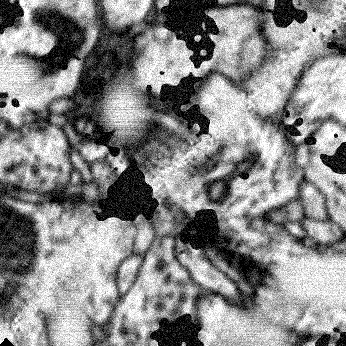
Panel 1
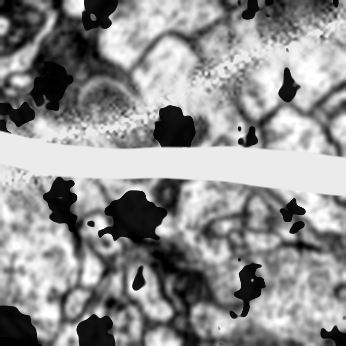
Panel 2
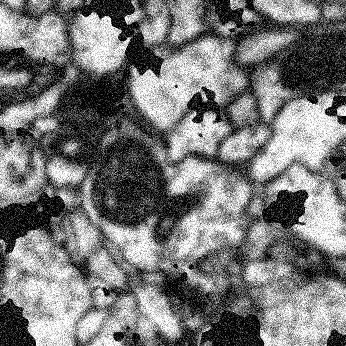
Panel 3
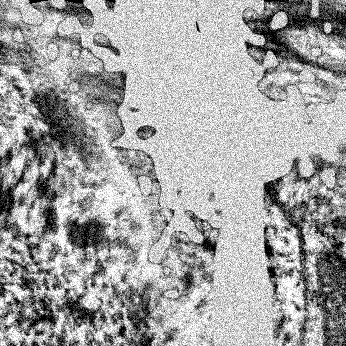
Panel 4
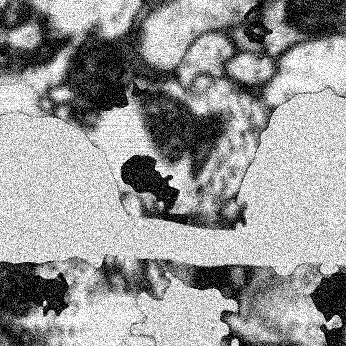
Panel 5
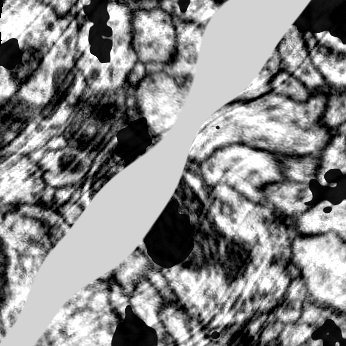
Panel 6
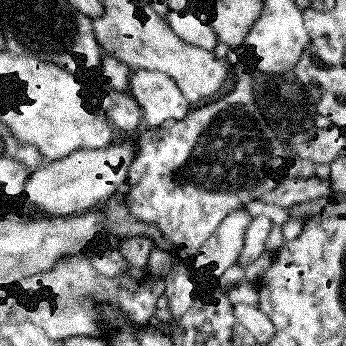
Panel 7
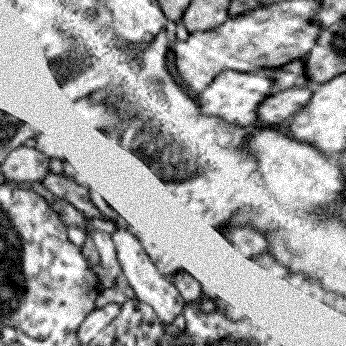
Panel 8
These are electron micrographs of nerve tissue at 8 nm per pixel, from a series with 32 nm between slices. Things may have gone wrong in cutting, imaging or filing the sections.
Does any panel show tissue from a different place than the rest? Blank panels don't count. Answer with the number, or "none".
4

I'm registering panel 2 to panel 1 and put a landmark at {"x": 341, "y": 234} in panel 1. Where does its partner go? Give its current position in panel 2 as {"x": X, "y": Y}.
{"x": 282, "y": 246}

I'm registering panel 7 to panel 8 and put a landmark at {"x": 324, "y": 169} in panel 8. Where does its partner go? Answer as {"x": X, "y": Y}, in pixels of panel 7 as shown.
{"x": 55, "y": 173}

